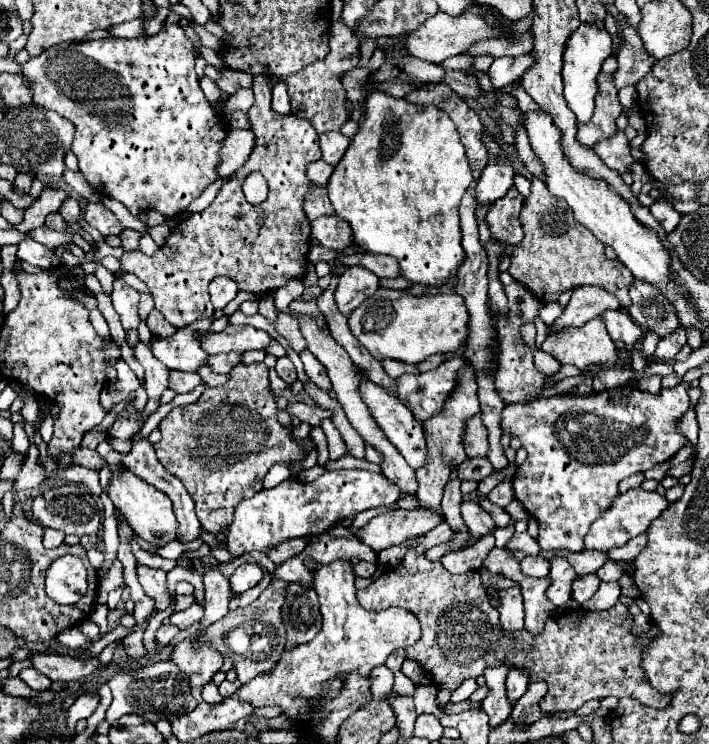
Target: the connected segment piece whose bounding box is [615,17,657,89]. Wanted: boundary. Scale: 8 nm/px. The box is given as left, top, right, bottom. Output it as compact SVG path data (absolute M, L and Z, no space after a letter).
M619 17L621 29L623 29L623 43L621 43L621 53L617 55L617 73L615 73L615 83L617 87L627 87L627 85L637 85L653 67L655 59L645 51L643 41L639 35Z

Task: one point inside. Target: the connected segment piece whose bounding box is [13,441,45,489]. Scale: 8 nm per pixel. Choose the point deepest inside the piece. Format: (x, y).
(31, 475)

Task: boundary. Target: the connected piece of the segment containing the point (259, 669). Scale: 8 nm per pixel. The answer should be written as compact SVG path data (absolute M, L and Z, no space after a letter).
M275 579L261 593L261 597L253 601L249 607L229 611L229 615L221 619L221 623L215 623L215 627L209 627L209 631L213 631L213 645L217 647L217 651L221 651L221 655L233 659L233 665L241 683L247 683L253 677L271 671L281 659L285 651L285 635L287 635L285 623L281 617L285 595L287 595L287 583L281 579Z

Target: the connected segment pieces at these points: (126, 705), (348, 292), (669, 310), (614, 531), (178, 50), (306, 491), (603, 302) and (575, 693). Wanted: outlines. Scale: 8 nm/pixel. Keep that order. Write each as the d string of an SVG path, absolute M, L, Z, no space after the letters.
M159 661L159 663L151 663L133 671L121 671L115 673L113 679L109 681L111 693L113 693L113 703L107 709L107 723L117 721L123 715L135 713L145 717L151 723L157 723L159 719L165 721L173 721L175 717L189 713L197 707L197 701L193 699L191 691L189 691L189 679L185 679L185 675L181 675L181 669L173 663L173 661Z
M347 267L339 277L339 287L335 291L337 307L343 315L351 315L369 295L379 289L379 279L365 267Z
M633 279L633 285L629 287L629 295L631 295L631 305L627 313L643 329L651 329L659 337L665 337L679 327L679 319L673 303L651 283Z
M641 487L629 489L627 493L621 493L613 501L613 507L605 513L605 517L601 517L593 523L589 537L585 537L585 545L587 545L587 549L597 549L603 553L607 553L611 547L621 547L627 541L631 541L633 537L645 533L649 529L651 521L657 519L667 507L669 507L669 501L663 495L659 495L657 491L645 491Z
M171 13L167 17L167 25L155 35L155 37L135 37L135 39L99 39L99 41L85 41L85 43L59 43L57 47L49 47L47 51L43 51L39 57L29 59L23 65L23 75L29 79L29 85L33 87L33 103L41 105L49 111L59 113L61 117L69 119L75 125L75 137L71 143L71 151L77 155L79 159L79 171L85 175L85 179L101 193L107 197L113 197L117 201L121 201L131 215L139 215L143 211L159 211L165 217L171 217L179 211L183 211L193 199L197 199L209 183L213 183L217 179L217 161L219 161L219 149L221 143L227 135L225 125L221 115L215 111L215 107L205 99L197 73L195 73L195 55L193 55L193 41L187 39L187 35L183 33L183 27L179 25L179 15Z
M361 469L325 471L317 481L303 483L289 477L273 489L263 489L255 497L239 503L233 525L227 535L227 549L233 557L251 551L269 551L283 541L295 537L313 537L329 531L333 523L357 515L379 505L389 505L400 498L402 491L381 473Z
M579 287L575 289L565 313L551 325L549 329L563 329L563 327L581 327L583 323L599 317L609 309L619 309L617 297L601 287Z
M415 545L411 547L403 561L395 565L393 569L387 569L377 581L373 581L365 591L357 591L359 603L369 611L381 611L387 607L405 607L409 609L421 623L421 639L405 649L409 659L415 659L435 681L437 687L447 687L449 691L457 689L461 681L467 677L479 677L479 671L485 667L499 667L509 665L513 669L521 669L527 673L529 683L533 681L545 681L547 693L539 701L541 711L575 711L585 701L591 699L605 699L605 697L633 697L641 701L643 705L665 709L671 703L671 695L665 695L655 689L651 689L645 683L645 675L641 675L641 651L635 649L637 637L629 633L633 619L627 615L627 607L623 603L613 605L611 609L599 613L589 611L557 611L553 617L545 621L545 627L539 635L531 635L527 629L517 631L517 639L503 635L501 623L499 623L499 611L489 605L487 589L481 583L481 573L465 573L465 575L451 575L441 561L429 561L425 557L425 547Z

